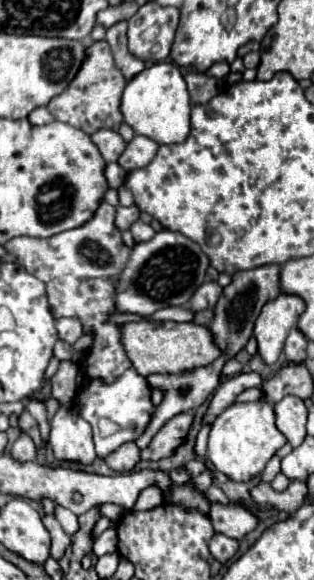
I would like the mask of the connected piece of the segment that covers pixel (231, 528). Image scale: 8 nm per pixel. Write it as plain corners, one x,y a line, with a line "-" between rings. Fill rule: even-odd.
212,503
208,517
216,533
222,533
234,539
242,539
246,533
250,533
258,525
258,519
248,509
238,507
234,503
228,503
228,505

